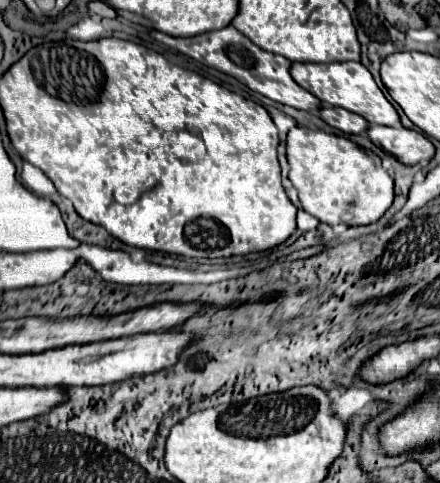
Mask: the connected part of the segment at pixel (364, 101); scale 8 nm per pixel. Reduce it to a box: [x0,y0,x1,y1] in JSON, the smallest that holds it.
[290,62,402,128]

